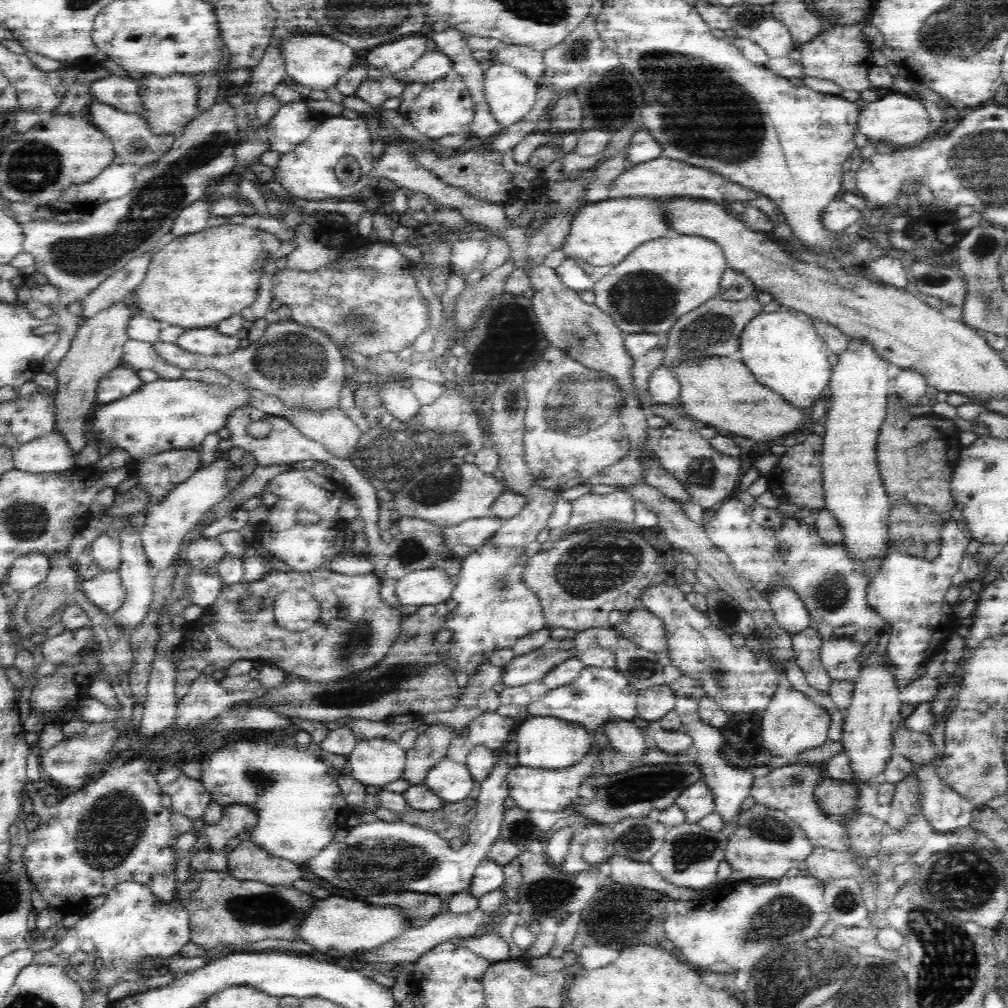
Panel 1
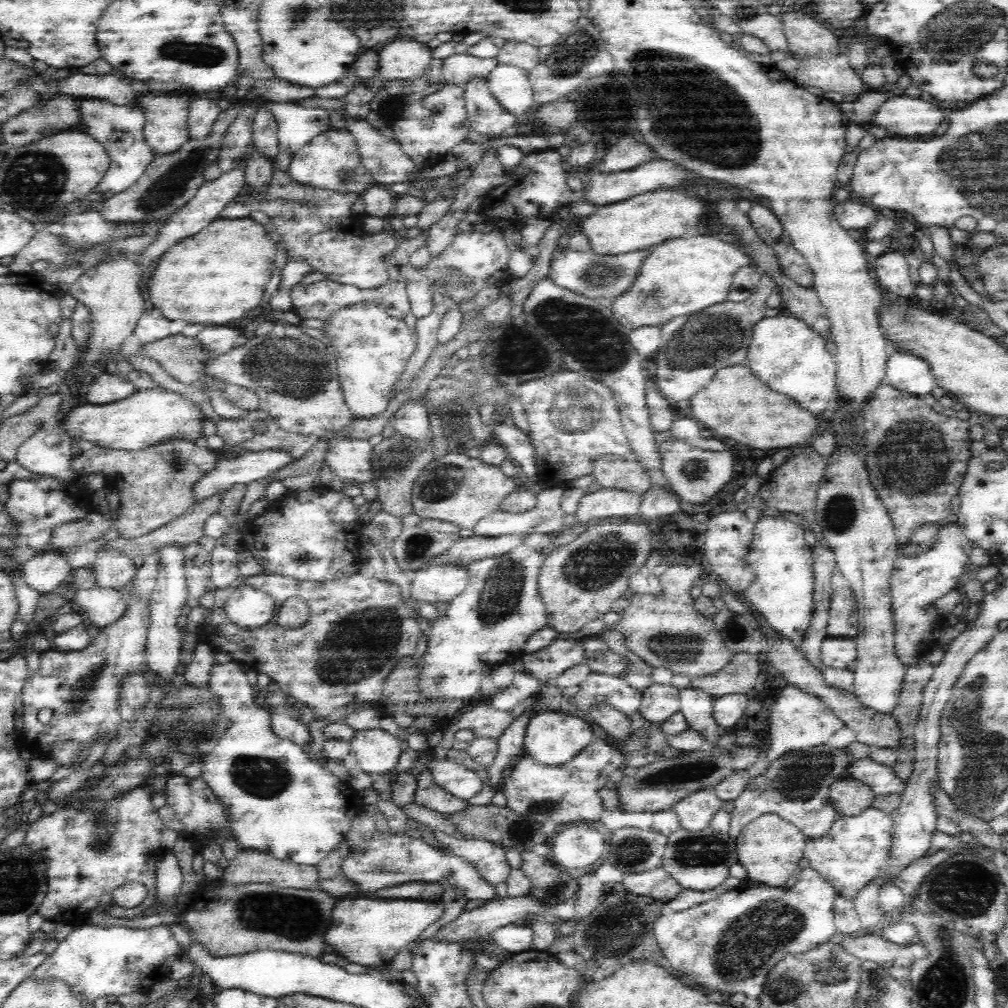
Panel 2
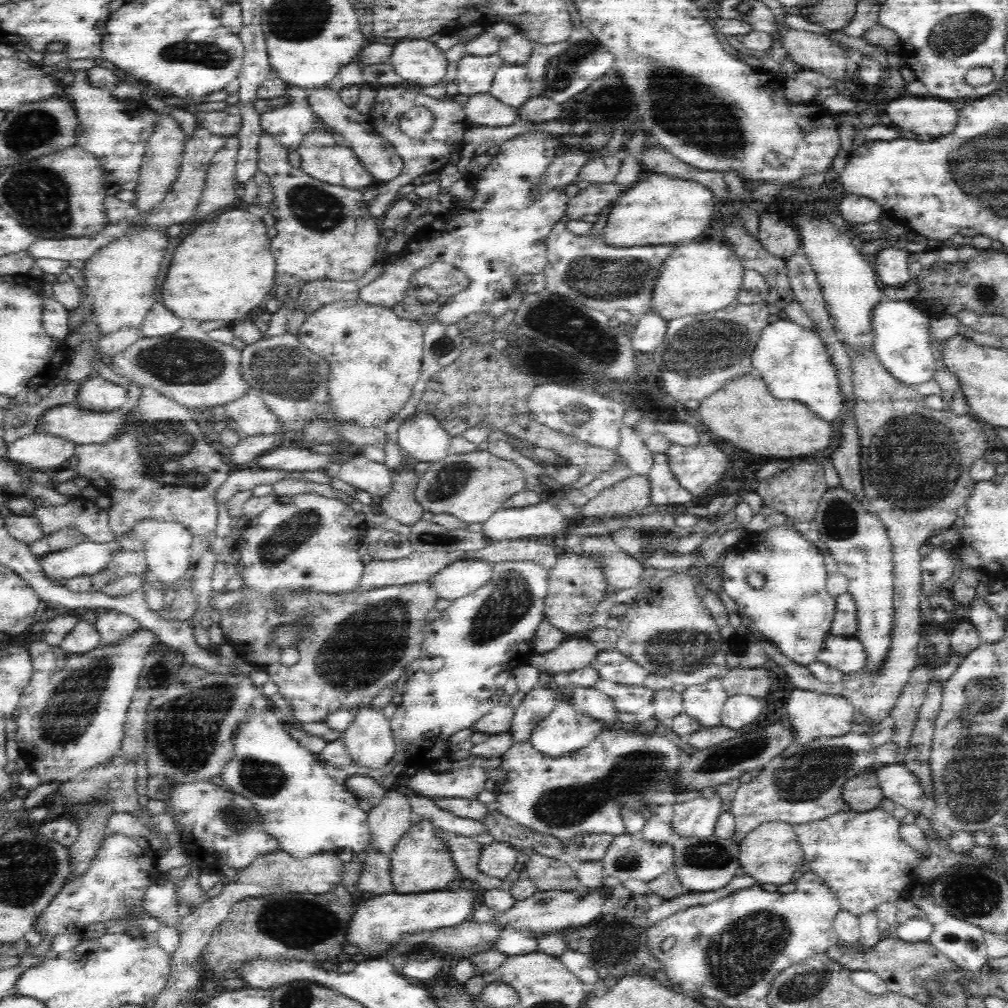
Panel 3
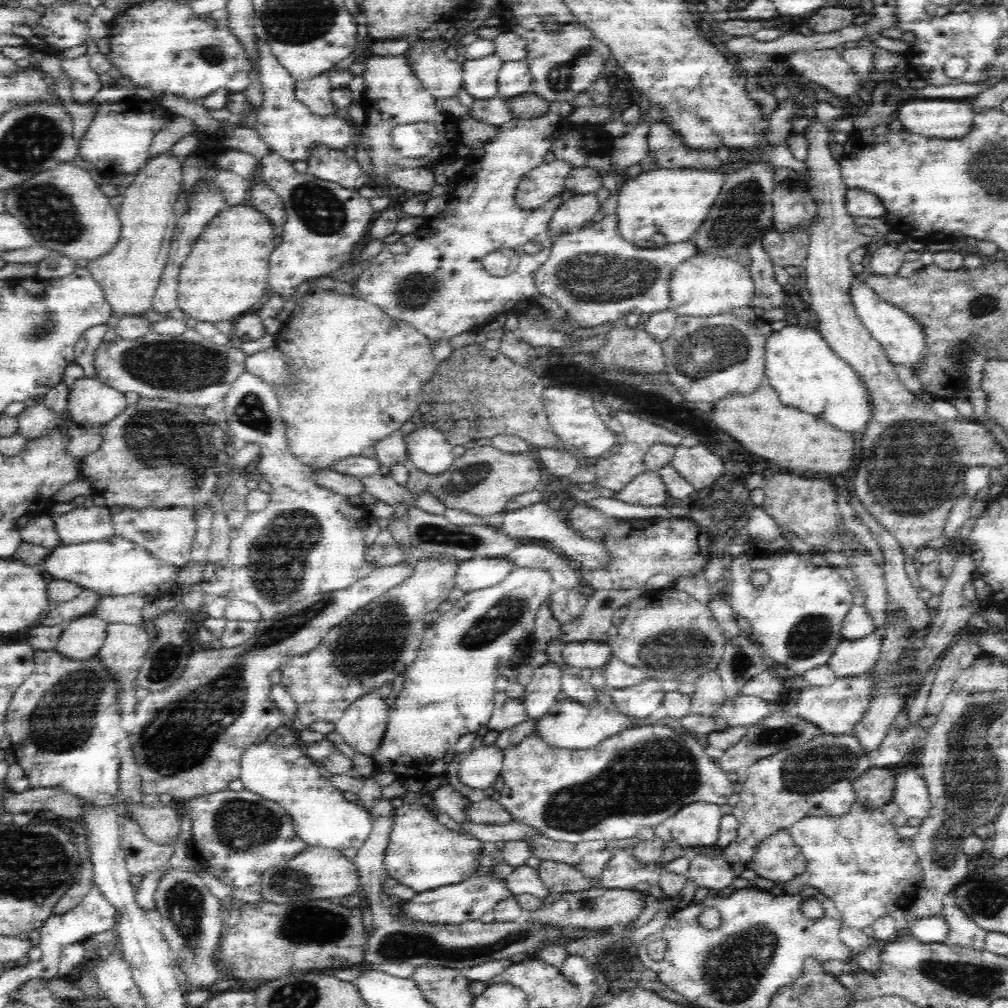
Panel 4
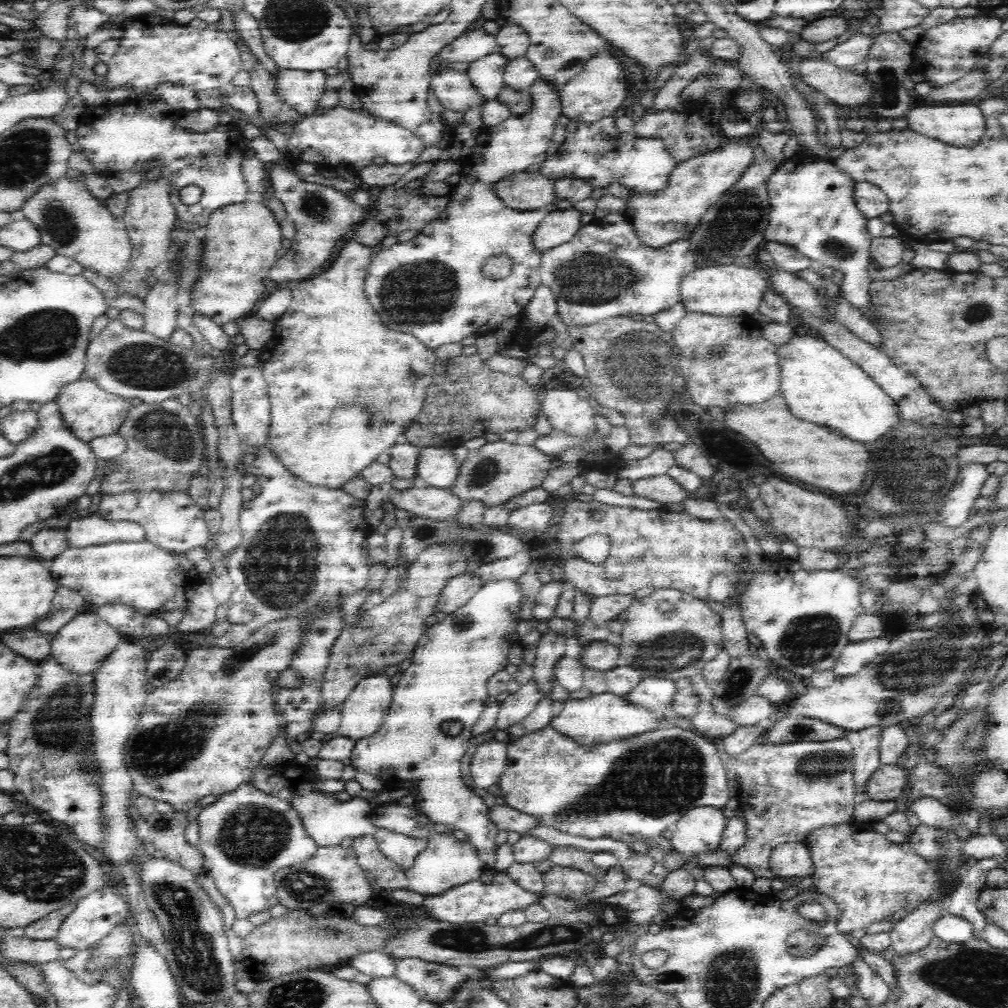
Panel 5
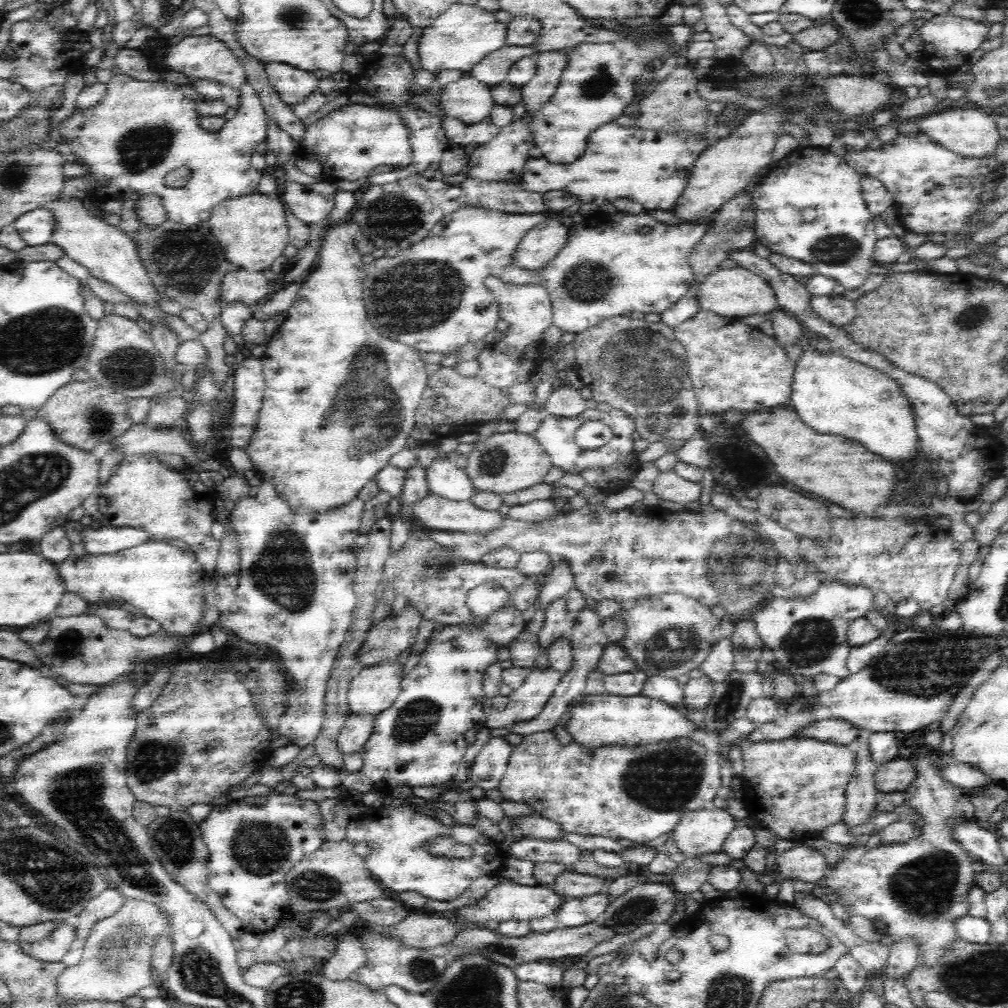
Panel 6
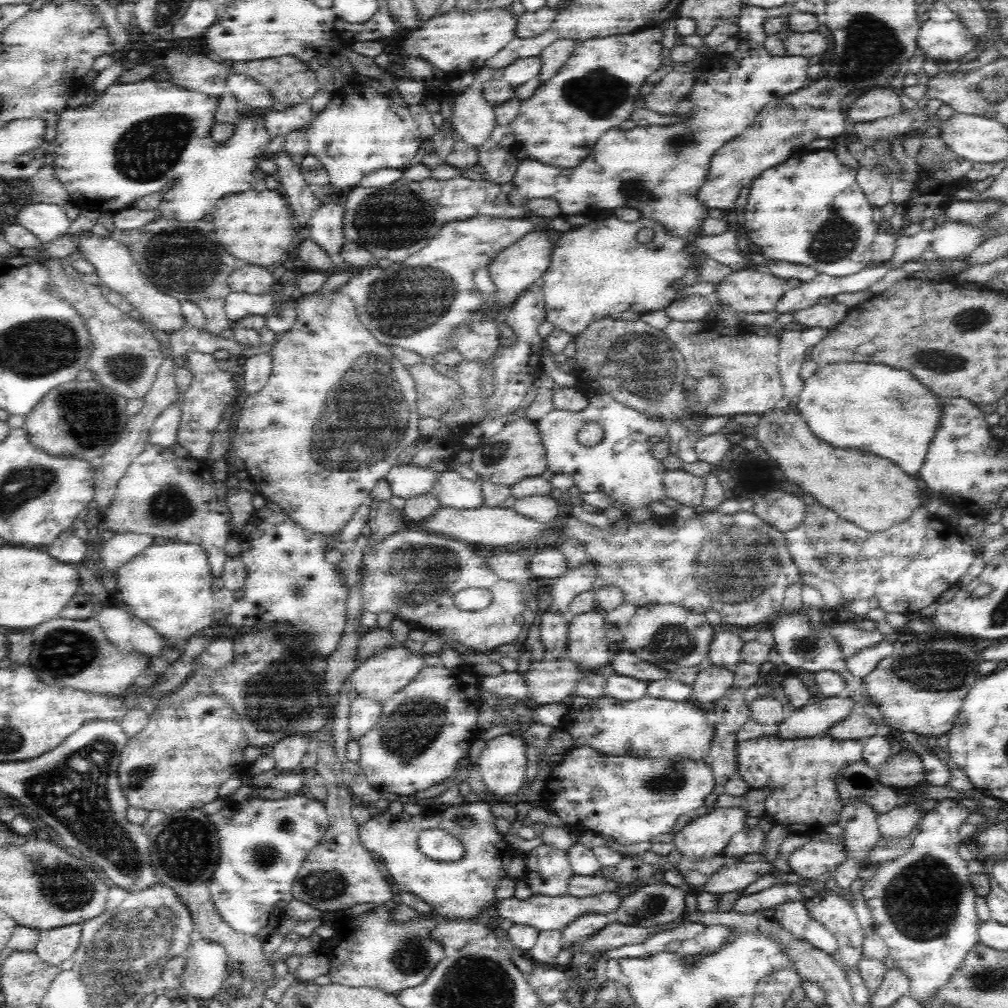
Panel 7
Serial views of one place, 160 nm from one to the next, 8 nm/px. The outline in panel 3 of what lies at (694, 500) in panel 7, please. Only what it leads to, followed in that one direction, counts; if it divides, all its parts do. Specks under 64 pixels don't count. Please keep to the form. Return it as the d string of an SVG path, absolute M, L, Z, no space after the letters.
M634 475L618 484L603 490L598 496L589 500L579 508L587 521L592 521L600 517L610 516L627 516L632 510L640 510L651 504L651 484L650 479L646 475Z

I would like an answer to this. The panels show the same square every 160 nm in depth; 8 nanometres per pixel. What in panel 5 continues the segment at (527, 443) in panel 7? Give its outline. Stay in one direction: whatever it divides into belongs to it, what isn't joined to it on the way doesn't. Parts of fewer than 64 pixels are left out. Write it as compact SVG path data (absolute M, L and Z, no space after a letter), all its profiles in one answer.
M502 439L488 441L468 453L467 459L460 465L457 481L450 491L464 501L480 499L486 506L501 505L509 511L529 504L547 502L548 491L544 490L541 484L553 467L553 459L540 452L534 444L512 444Z

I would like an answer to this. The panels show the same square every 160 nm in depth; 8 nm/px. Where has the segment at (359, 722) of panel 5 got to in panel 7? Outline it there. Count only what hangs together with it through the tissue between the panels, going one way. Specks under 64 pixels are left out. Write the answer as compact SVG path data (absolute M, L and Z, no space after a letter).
M395 643L381 654L376 654L366 660L358 670L355 670L351 675L351 687L354 687L357 696L376 699L380 702L389 700L412 682L412 679L420 674L422 668L426 668L425 655L408 649L402 643Z

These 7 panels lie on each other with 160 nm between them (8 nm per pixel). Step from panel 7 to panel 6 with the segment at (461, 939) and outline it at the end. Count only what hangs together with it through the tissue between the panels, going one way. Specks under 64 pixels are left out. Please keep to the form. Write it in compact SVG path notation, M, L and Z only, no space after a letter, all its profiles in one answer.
M413 912L402 922L383 930L399 938L406 946L436 948L436 946L450 944L462 928L454 919L431 917Z

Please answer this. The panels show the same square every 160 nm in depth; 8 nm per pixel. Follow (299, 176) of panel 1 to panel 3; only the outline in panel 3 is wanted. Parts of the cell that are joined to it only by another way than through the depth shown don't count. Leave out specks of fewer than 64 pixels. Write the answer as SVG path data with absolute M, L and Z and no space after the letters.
M331 131L310 132L305 140L302 140L297 151L302 159L300 169L315 180L354 191L366 190L367 187L377 184L349 146Z

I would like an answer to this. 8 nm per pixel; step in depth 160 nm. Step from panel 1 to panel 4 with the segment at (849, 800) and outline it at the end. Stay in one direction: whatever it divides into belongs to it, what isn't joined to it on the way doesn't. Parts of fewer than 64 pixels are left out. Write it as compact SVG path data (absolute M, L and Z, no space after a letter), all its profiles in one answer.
M872 768L853 784L856 802L878 809L893 800L898 773L891 768Z

